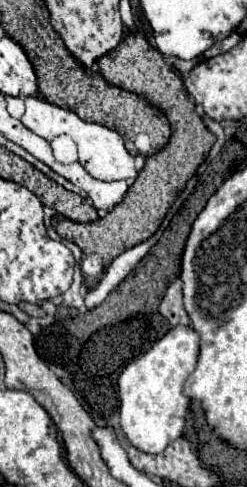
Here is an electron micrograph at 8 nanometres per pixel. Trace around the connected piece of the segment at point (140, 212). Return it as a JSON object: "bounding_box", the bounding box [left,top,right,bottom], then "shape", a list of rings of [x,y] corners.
{"bounding_box":[54,27,216,265],"shape":[[[136,27],[136,31],[130,31],[114,51],[106,53],[98,61],[98,67],[100,67],[102,77],[110,85],[132,91],[132,93],[148,99],[150,105],[162,109],[164,115],[168,117],[170,129],[172,129],[172,137],[170,137],[168,145],[164,149],[160,149],[156,155],[150,155],[146,159],[146,165],[138,173],[134,185],[128,189],[122,203],[118,203],[106,217],[90,221],[90,223],[58,219],[54,225],[56,233],[62,239],[76,243],[84,255],[98,253],[104,259],[104,265],[110,265],[110,261],[116,255],[146,241],[148,237],[152,237],[156,233],[156,229],[160,227],[170,205],[176,201],[180,191],[186,187],[186,181],[196,173],[198,165],[206,159],[216,137],[204,127],[202,119],[194,111],[194,103],[188,99],[182,79],[162,59],[162,53],[148,43],[142,27]]]}

